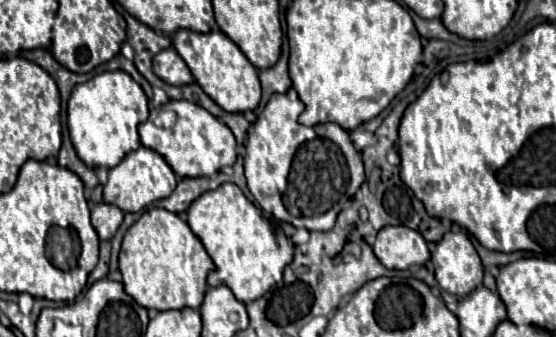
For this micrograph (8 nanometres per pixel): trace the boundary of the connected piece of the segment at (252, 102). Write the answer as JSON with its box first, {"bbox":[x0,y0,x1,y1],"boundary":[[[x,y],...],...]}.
{"bbox":[173,30,261,112],"boundary":[[[179,30],[173,36],[173,46],[175,46],[177,54],[185,60],[195,82],[225,112],[247,112],[247,110],[255,110],[259,106],[261,84],[259,84],[257,70],[247,60],[247,56],[221,30],[213,30],[209,34]]]}

